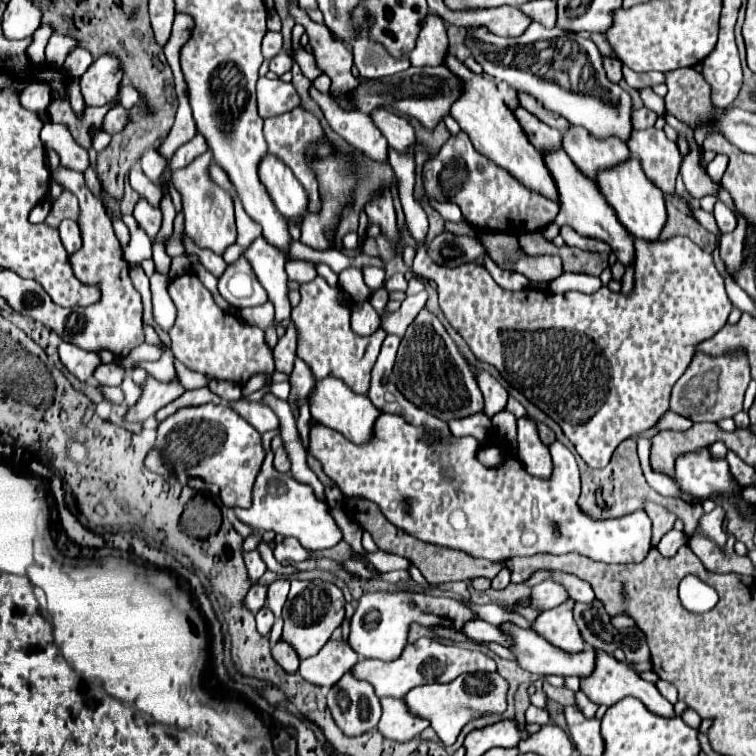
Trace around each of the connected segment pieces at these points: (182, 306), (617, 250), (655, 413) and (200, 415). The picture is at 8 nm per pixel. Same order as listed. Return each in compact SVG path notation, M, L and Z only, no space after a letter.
M195 272L173 278L169 284L169 294L177 306L177 320L173 330L169 330L171 352L189 370L201 372L213 380L229 380L239 386L243 386L243 378L247 384L255 374L275 372L273 354L265 342L263 330L243 324L233 314L219 310Z
M559 150L557 154L543 152L543 156L553 174L553 180L557 182L557 190L559 190L559 198L561 198L561 212L555 216L553 224L557 224L557 226L567 224L567 226L575 228L585 238L595 238L595 240L609 244L613 254L625 268L635 266L635 238L633 238L633 234L629 234L625 230L625 226L621 226L621 222L617 220L617 214L609 206L609 202L605 202L599 188L593 182L589 182L589 178L585 178L573 166L573 162L569 160L569 156L563 150Z
M677 236L677 238L671 238L667 242L661 242L661 240L657 240L657 242L641 242L641 238L637 238L637 274L635 276L641 278L641 280L637 280L639 284L637 284L637 288L635 288L635 292L631 296L621 296L619 292L611 292L607 286L601 286L595 294L583 294L583 292L549 294L545 290L533 290L533 300L531 300L531 288L523 288L519 292L509 292L509 290L501 288L491 278L491 274L481 264L477 264L477 262L463 264L461 268L441 268L441 266L437 266L435 262L429 260L425 248L417 248L413 270L415 270L417 276L421 276L425 280L433 280L437 284L437 290L439 290L439 306L441 306L445 318L449 320L449 324L467 342L467 346L471 348L471 352L481 362L487 362L487 364L495 366L501 372L501 376L515 390L519 390L529 402L533 402L537 408L541 408L545 414L549 414L561 426L561 430L565 432L565 436L571 440L571 444L575 446L577 454L591 468L603 468L609 462L609 458L611 458L611 454L613 454L613 450L617 448L619 442L631 438L633 434L639 434L643 430L649 430L659 420L659 416L669 410L669 394L671 394L671 388L679 380L679 376L685 372L685 368L689 366L689 362L691 362L691 358L695 354L693 352L695 350L695 344L711 338L713 334L717 334L725 326L727 316L729 316L729 312L733 308L733 304L729 302L727 292L725 292L723 276L719 274L719 270L713 264L713 254L697 248L695 242L691 242L685 236Z
M203 404L181 408L159 422L157 440L145 458L145 466L159 476L185 472L189 478L211 482L219 486L219 496L225 506L247 508L263 458L265 450L261 434L247 420L243 420L229 404Z

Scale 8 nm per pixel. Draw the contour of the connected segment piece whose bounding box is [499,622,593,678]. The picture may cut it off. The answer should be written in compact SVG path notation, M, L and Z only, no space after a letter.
M513 622L499 624L499 630L509 634L509 638L513 640L511 652L515 654L517 664L521 668L529 670L529 672L535 672L539 676L543 676L543 674L557 674L557 676L579 676L579 678L583 678L583 674L589 674L589 670L593 670L593 650L589 650L589 648L583 650L583 652L577 652L577 654L559 650L553 644L549 644L543 636L539 636L539 634L535 634L531 630L523 630L523 628L515 626Z

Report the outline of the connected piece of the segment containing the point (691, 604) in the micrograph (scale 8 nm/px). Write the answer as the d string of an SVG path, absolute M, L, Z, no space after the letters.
M685 576L679 584L679 600L685 610L693 614L705 614L717 604L717 592L697 576Z

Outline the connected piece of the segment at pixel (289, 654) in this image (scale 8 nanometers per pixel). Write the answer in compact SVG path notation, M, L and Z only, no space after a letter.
M279 640L279 642L273 646L271 654L273 654L275 662L277 662L285 672L295 674L295 672L299 670L299 658L297 658L295 650L293 650L291 646L287 646L287 642L281 642L281 640Z

